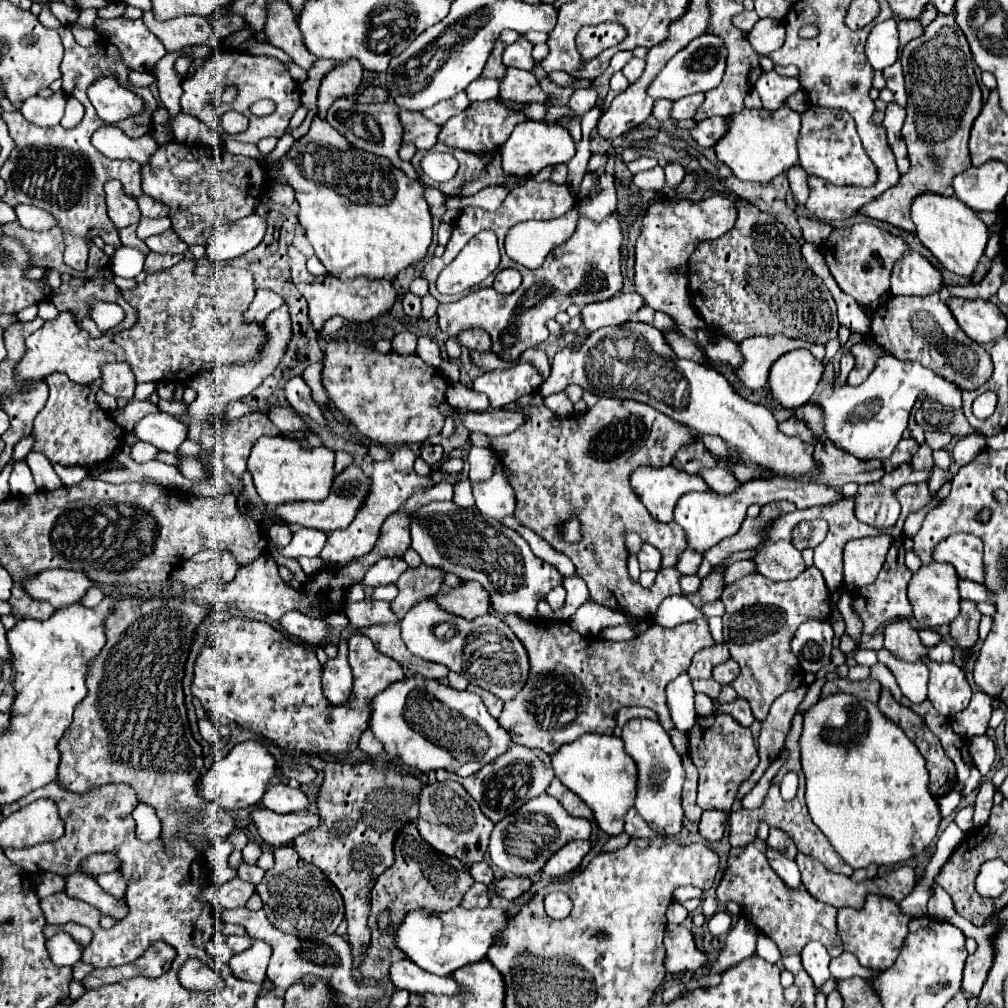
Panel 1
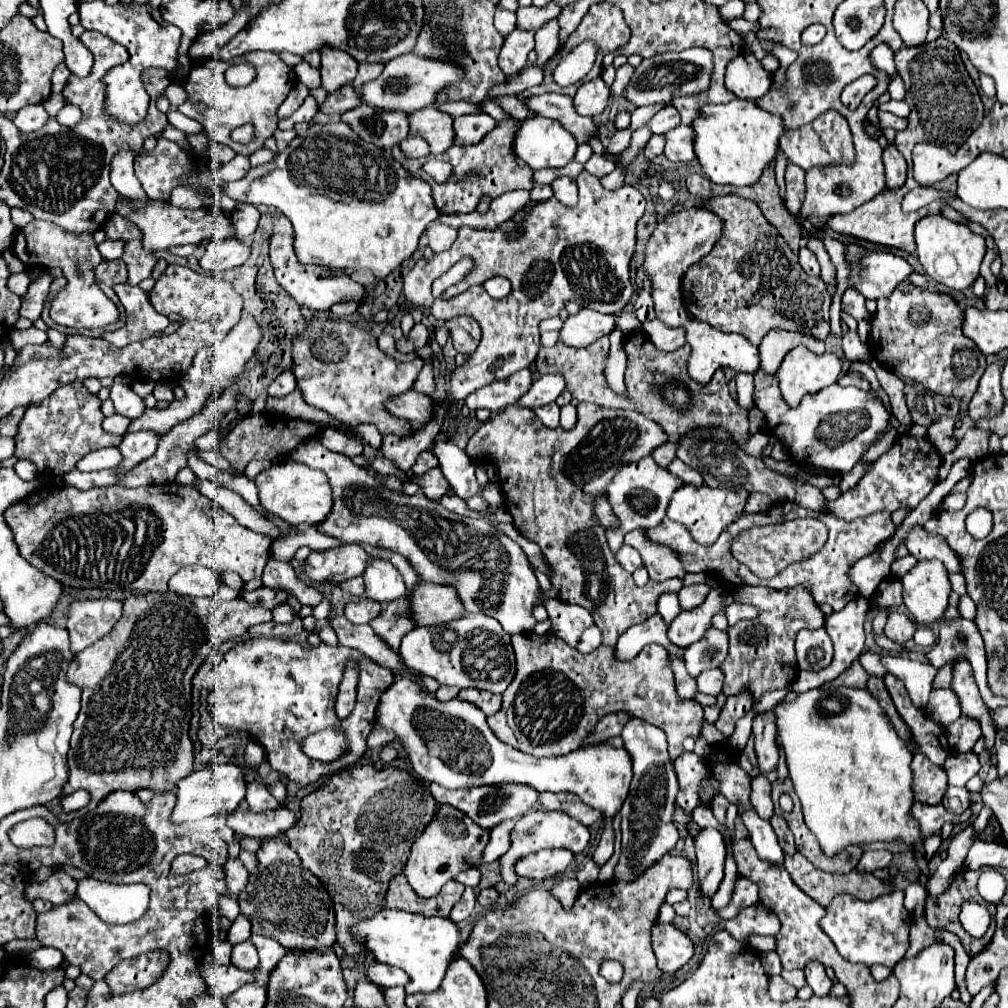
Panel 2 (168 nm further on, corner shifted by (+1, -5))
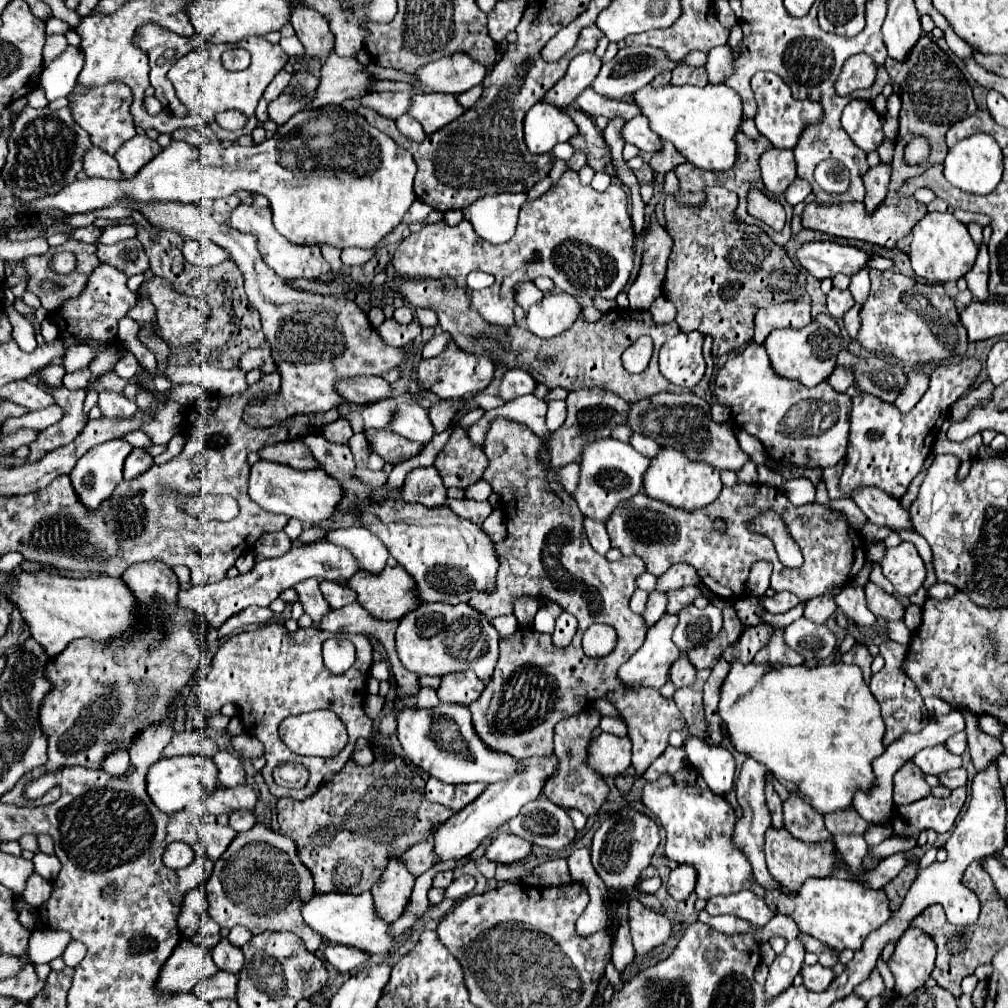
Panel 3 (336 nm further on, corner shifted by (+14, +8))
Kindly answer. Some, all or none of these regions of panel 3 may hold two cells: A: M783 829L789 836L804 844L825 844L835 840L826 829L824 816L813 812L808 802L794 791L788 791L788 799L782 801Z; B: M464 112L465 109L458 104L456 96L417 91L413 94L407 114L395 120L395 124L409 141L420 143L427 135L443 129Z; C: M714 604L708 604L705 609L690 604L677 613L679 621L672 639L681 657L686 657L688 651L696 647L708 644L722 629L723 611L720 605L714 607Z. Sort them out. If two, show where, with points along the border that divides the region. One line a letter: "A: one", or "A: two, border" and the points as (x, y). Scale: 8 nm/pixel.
A: one
B: two, border (407, 114), (419, 123), (426, 136)
C: one

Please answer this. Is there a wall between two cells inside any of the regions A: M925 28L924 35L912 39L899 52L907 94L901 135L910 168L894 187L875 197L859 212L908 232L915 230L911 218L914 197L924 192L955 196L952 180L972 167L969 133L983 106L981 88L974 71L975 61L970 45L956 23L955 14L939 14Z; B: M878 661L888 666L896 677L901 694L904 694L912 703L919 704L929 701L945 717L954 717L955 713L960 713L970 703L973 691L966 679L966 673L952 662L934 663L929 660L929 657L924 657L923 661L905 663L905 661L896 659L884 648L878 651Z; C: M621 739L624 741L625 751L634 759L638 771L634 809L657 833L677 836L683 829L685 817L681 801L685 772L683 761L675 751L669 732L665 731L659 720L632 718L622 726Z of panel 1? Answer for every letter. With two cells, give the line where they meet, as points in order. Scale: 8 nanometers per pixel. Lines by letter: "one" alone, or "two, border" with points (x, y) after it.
A: one
B: two, border (923, 661), (929, 671), (928, 683), (926, 685), (927, 700)
C: one

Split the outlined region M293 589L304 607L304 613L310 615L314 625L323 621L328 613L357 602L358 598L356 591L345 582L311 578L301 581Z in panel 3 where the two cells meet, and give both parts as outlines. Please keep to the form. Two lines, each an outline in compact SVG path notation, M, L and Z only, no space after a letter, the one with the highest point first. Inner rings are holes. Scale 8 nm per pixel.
M315 578L301 581L294 586L299 601L303 605L304 613L307 613L314 621L314 625L323 621L324 617L327 617L328 613L333 612L330 607L329 601L324 598L322 594L321 580Z
M321 580L322 594L329 601L332 610L342 609L348 604L357 602L358 595L355 590L348 587L345 582Z

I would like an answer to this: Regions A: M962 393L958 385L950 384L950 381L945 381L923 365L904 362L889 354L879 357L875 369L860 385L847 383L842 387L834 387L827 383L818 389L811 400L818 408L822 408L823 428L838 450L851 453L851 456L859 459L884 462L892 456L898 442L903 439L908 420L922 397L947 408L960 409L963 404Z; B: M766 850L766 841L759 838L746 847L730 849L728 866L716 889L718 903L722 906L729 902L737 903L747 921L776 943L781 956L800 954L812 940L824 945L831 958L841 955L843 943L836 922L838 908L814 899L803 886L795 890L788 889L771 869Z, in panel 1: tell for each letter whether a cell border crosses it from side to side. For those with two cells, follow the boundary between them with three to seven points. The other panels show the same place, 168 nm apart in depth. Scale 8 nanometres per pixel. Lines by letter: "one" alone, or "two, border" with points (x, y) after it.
A: one
B: one

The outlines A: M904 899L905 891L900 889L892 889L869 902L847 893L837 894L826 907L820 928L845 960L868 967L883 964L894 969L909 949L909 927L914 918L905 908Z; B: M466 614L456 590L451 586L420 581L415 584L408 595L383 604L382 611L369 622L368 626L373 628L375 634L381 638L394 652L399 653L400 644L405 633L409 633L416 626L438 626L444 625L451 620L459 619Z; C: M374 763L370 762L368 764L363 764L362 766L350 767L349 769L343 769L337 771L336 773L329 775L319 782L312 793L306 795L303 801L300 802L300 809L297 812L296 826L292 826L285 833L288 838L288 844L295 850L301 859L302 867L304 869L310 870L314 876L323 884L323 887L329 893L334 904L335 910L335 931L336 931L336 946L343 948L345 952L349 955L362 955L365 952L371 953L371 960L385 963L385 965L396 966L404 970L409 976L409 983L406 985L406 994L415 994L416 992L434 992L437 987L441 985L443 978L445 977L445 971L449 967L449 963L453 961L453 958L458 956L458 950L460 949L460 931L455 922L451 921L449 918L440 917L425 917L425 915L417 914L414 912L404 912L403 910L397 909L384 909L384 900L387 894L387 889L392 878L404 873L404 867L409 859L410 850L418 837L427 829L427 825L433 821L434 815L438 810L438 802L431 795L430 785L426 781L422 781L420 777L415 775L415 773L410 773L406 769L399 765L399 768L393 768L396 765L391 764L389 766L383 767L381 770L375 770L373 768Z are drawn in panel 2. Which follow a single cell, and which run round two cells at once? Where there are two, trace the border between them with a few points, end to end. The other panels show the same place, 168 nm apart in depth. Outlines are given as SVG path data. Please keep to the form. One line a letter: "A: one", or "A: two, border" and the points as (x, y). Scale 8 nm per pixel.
A: one
B: two, border (408, 595), (407, 613), (415, 627)
C: two, border (383, 909), (363, 917), (349, 928), (349, 933), (363, 946), (365, 951)

